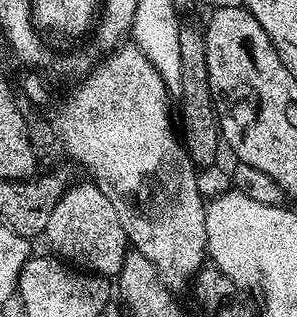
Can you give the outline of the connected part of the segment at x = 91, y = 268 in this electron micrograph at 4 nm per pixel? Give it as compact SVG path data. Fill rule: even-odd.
M73 183L65 190L65 194L59 199L59 203L55 203L55 211L51 211L51 219L47 219L47 227L43 237L44 240L49 240L50 247L54 249L50 250L60 260L72 263L74 266L80 267L82 270L94 275L113 279L116 278L117 273L125 262L125 254L127 252L125 232L119 223L119 215L115 215L115 207L111 207L107 195L103 195L103 191L99 191L97 185L92 183L84 184L77 185L77 183Z

